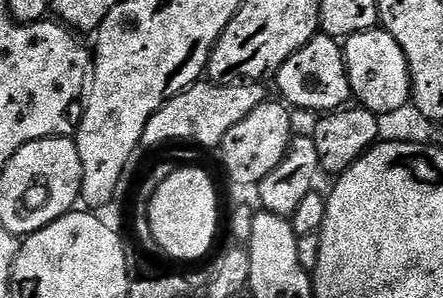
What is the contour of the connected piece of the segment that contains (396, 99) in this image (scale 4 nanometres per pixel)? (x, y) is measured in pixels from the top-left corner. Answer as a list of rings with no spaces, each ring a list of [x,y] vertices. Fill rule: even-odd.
[[[375,28],[345,39],[346,71],[350,77],[350,92],[357,105],[381,115],[396,108],[411,105],[410,68],[400,44],[381,28]]]

